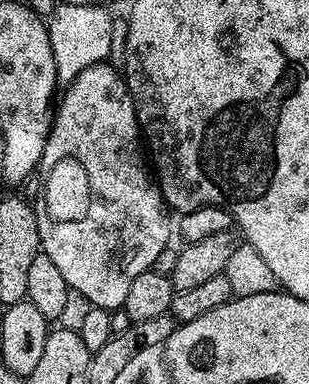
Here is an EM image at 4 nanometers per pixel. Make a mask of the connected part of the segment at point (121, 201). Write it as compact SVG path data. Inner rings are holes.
M103 61L91 68L83 68L83 72L79 72L79 76L75 76L75 80L64 87L65 95L63 95L63 90L56 103L53 127L49 133L47 148L43 148L43 156L39 163L40 173L45 173L45 179L41 182L41 206L38 205L36 211L41 253L46 254L54 262L55 268L59 268L59 272L63 275L63 280L67 280L70 290L81 292L90 301L91 306L98 306L112 312L124 307L127 292L131 289L131 280L135 280L135 276L151 270L155 256L159 255L165 246L170 245L169 217L171 214L166 207L165 197L161 194L161 187L158 186L156 177L151 173L146 155L143 153L143 135L137 124L133 97L129 95L124 77L118 71L116 74L109 65L108 61Z

